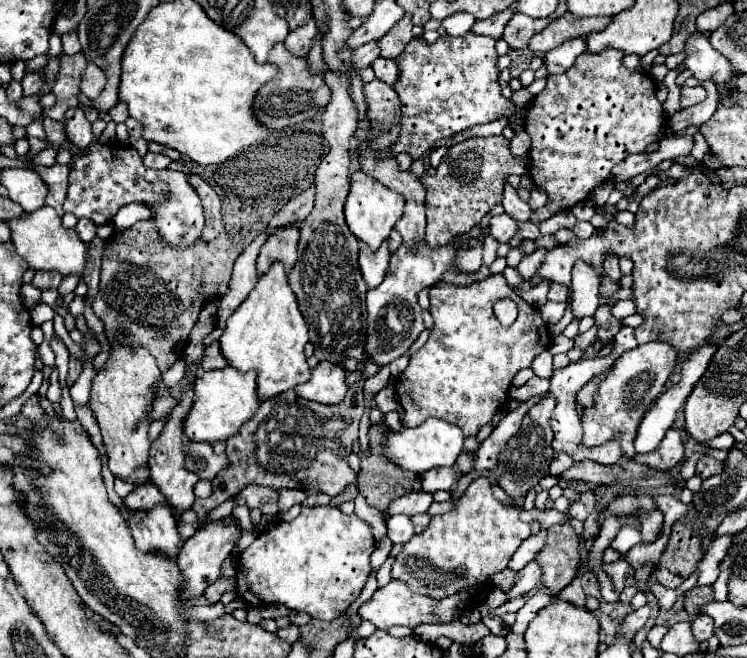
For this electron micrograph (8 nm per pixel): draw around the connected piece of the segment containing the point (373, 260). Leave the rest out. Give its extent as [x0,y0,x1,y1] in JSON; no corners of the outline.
[358,242,390,290]

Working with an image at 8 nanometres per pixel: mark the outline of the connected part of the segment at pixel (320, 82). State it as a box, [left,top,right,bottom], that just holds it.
[252,44,330,130]

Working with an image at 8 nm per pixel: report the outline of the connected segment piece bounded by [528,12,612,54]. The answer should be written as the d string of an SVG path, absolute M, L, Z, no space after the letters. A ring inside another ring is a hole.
M564 14L558 20L554 20L546 30L536 34L532 42L528 44L532 52L548 52L554 46L560 46L566 40L588 36L590 32L600 32L608 26L612 18L574 18L572 14Z

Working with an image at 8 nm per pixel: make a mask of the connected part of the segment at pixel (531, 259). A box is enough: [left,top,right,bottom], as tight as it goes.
[518,250,548,280]

